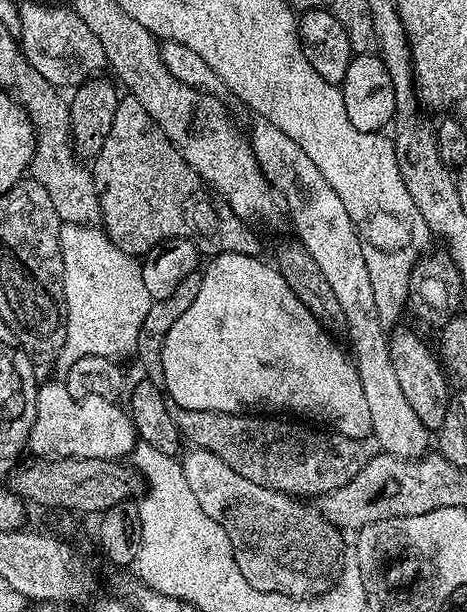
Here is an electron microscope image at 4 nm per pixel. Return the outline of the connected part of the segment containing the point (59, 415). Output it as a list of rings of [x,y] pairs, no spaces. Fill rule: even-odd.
[[[46,383],[39,384],[36,395],[36,419],[28,442],[29,452],[38,459],[79,457],[116,461],[133,454],[138,444],[138,432],[129,412],[109,397],[73,397],[68,395],[65,384],[53,389]]]

